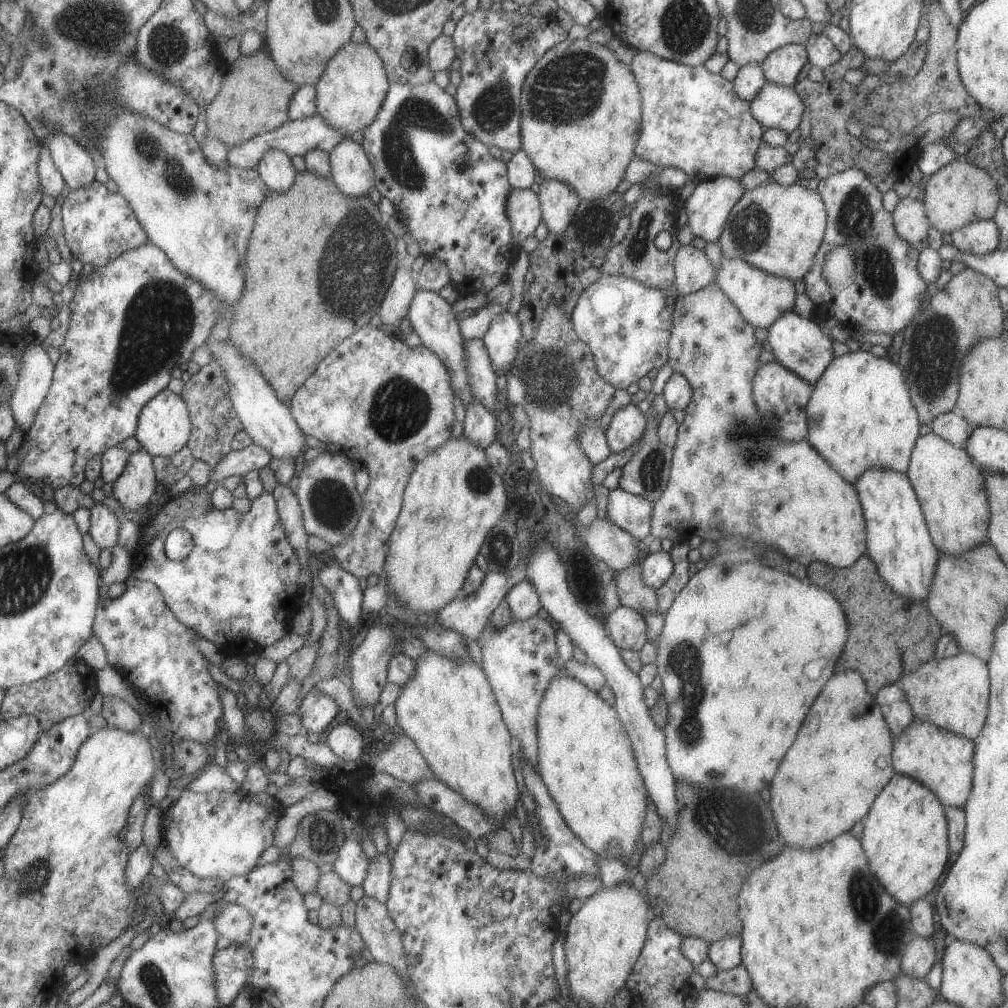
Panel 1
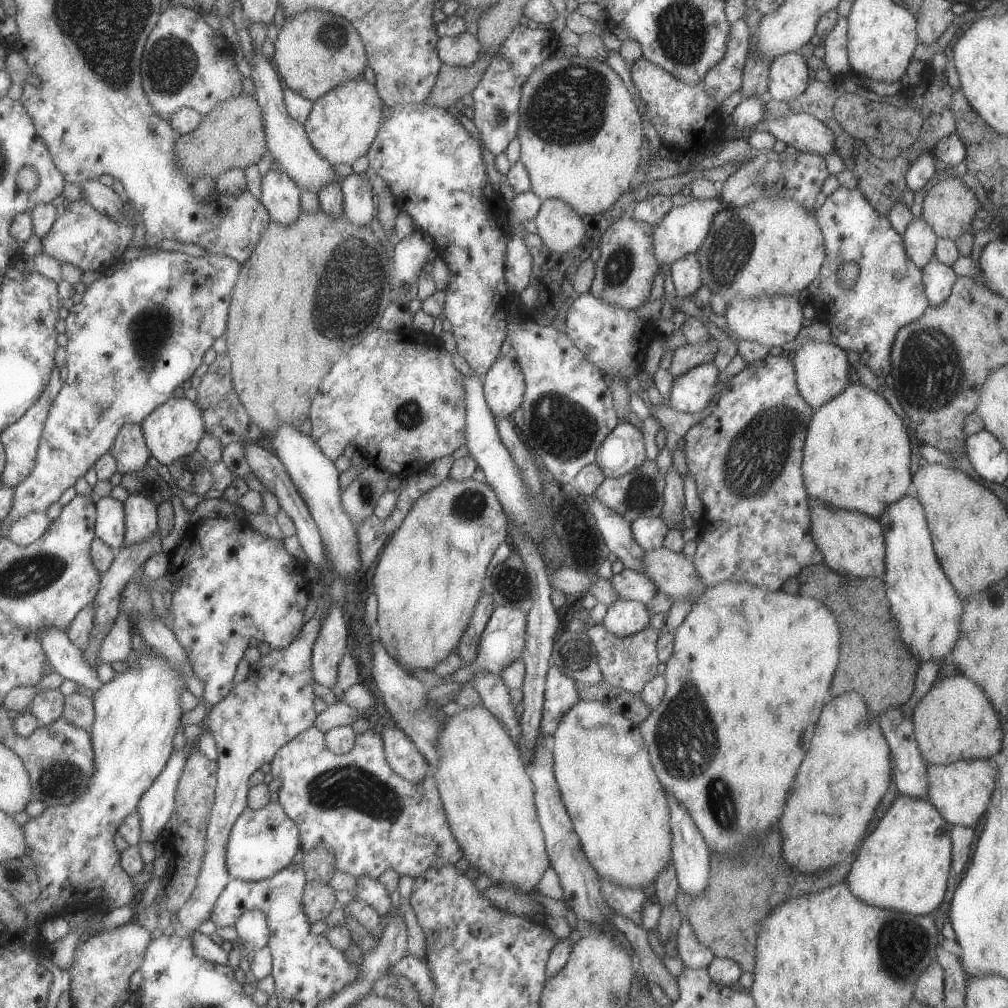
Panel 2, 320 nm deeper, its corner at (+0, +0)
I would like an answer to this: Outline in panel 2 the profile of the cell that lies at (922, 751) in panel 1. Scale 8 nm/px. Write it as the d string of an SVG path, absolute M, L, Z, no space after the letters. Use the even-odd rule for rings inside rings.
M960 758L948 765L929 765L926 767L928 801L951 826L961 825L974 829L986 813L997 775L998 769L991 758Z

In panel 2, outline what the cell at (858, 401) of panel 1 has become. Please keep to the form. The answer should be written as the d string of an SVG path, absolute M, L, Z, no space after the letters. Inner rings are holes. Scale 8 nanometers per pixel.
M849 383L835 398L828 400L811 415L804 438L801 463L803 486L808 500L821 503L824 507L834 511L855 511L866 517L878 520L890 504L897 502L901 497L905 496L907 486L912 482L911 474L909 474L909 460L911 460L914 449L909 444L909 438L907 438L905 433L905 425L903 425L902 420L891 409L891 406L883 398L882 394L876 394L865 388L862 384Z

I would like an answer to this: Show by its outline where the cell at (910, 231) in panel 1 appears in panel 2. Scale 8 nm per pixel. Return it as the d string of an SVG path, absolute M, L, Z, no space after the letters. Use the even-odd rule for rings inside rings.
M921 217L912 218L902 234L904 251L907 258L917 268L922 268L933 259L936 234L933 229Z

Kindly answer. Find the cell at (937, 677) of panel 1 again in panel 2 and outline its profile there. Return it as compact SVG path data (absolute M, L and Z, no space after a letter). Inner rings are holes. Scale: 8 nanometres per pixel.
M961 674L943 678L914 706L912 716L914 739L923 762L948 765L963 759L984 759L999 753L1003 724L985 693Z

